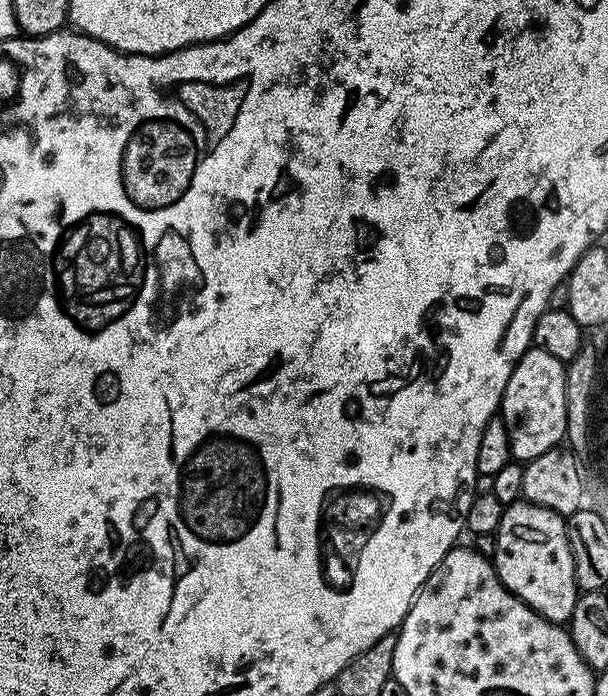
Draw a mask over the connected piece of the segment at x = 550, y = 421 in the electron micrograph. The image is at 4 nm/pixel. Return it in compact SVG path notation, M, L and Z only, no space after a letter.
M529 348L525 356L514 366L498 409L499 419L503 420L510 436L513 461L527 462L538 458L538 454L546 454L565 439L566 384L565 361L554 358L554 354L546 354L546 350L541 348Z

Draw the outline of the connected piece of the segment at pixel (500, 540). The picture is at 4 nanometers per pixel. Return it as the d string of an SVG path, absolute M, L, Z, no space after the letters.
M517 502L505 507L502 522L496 527L494 535L497 542L494 563L500 581L542 618L555 624L567 625L574 614L578 589L574 578L574 554L570 550L570 538L565 517L537 504Z

